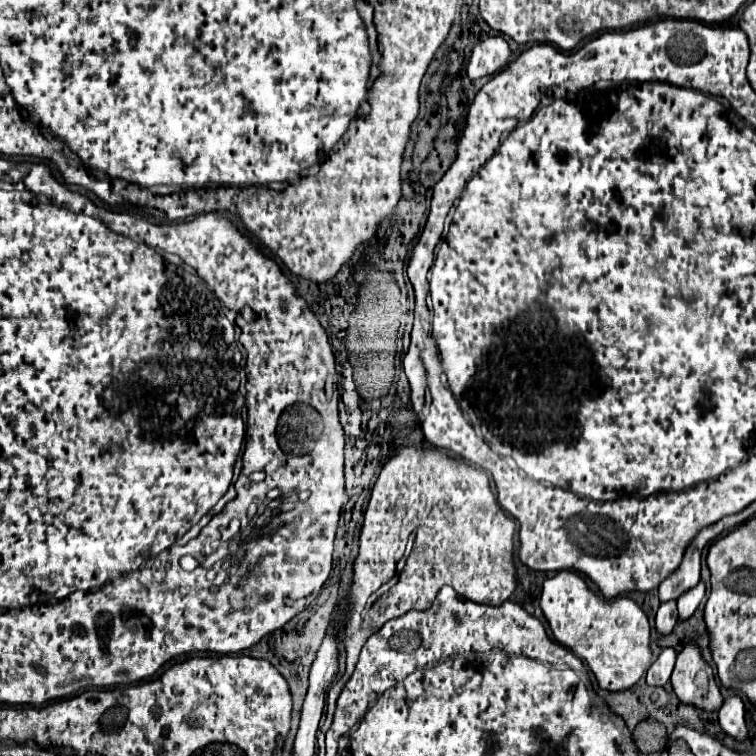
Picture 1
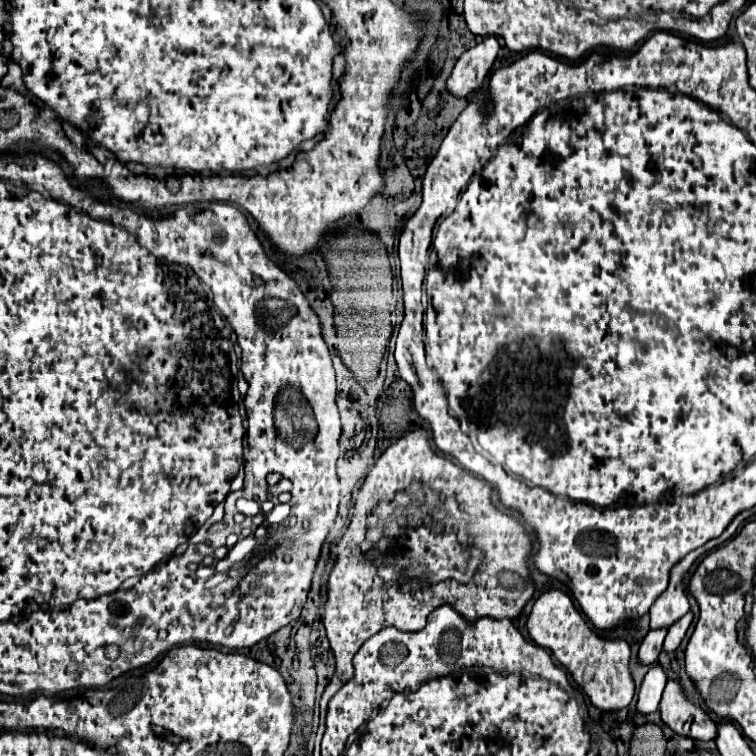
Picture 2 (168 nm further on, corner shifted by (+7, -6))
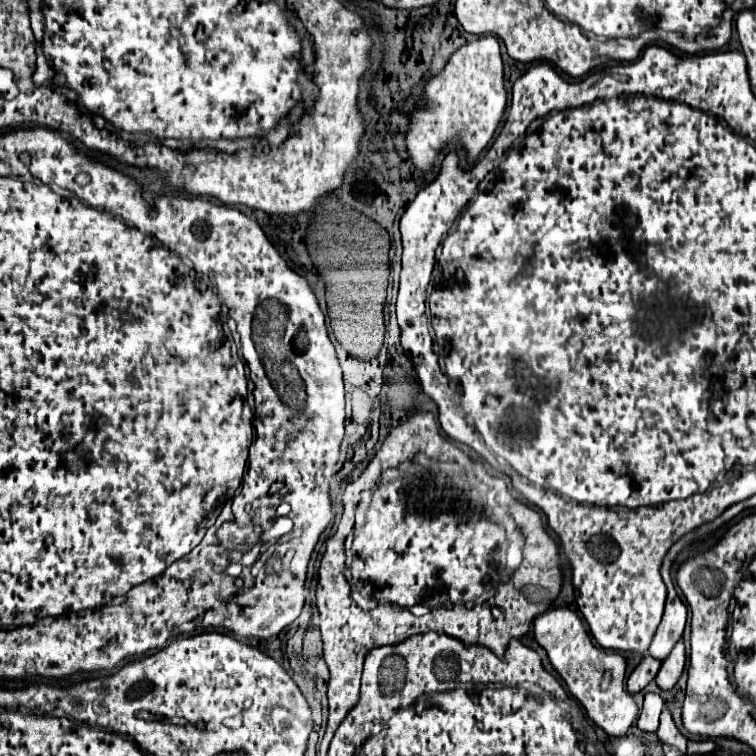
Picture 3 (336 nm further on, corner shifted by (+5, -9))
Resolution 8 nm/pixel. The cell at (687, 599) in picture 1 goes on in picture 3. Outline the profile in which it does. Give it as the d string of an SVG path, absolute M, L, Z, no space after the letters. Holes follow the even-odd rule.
M680 639L674 649L670 651L670 655L662 661L662 667L656 675L656 683L660 689L672 689L678 681L678 677L682 675L686 663L686 655L684 655L684 639Z

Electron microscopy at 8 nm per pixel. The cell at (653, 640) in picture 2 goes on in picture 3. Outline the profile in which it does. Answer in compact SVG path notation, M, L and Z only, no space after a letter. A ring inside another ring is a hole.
M646 655L646 657L636 665L636 669L632 671L632 675L628 677L628 691L630 691L630 693L642 691L650 681L656 679L658 667L660 667L658 659L652 657L652 655Z

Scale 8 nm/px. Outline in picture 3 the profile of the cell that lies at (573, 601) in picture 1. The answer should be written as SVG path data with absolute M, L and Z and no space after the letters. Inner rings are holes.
M552 607L548 611L544 611L542 615L538 615L534 619L534 639L540 647L546 649L548 657L550 657L550 663L552 667L558 671L558 675L566 681L570 693L584 705L588 717L598 725L602 727L608 735L614 735L614 737L620 737L628 731L628 727L636 721L638 717L638 707L634 703L634 697L628 693L626 689L626 659L616 653L616 651L606 651L606 649L600 649L592 643L588 631L584 629L580 617L568 609L568 607Z

